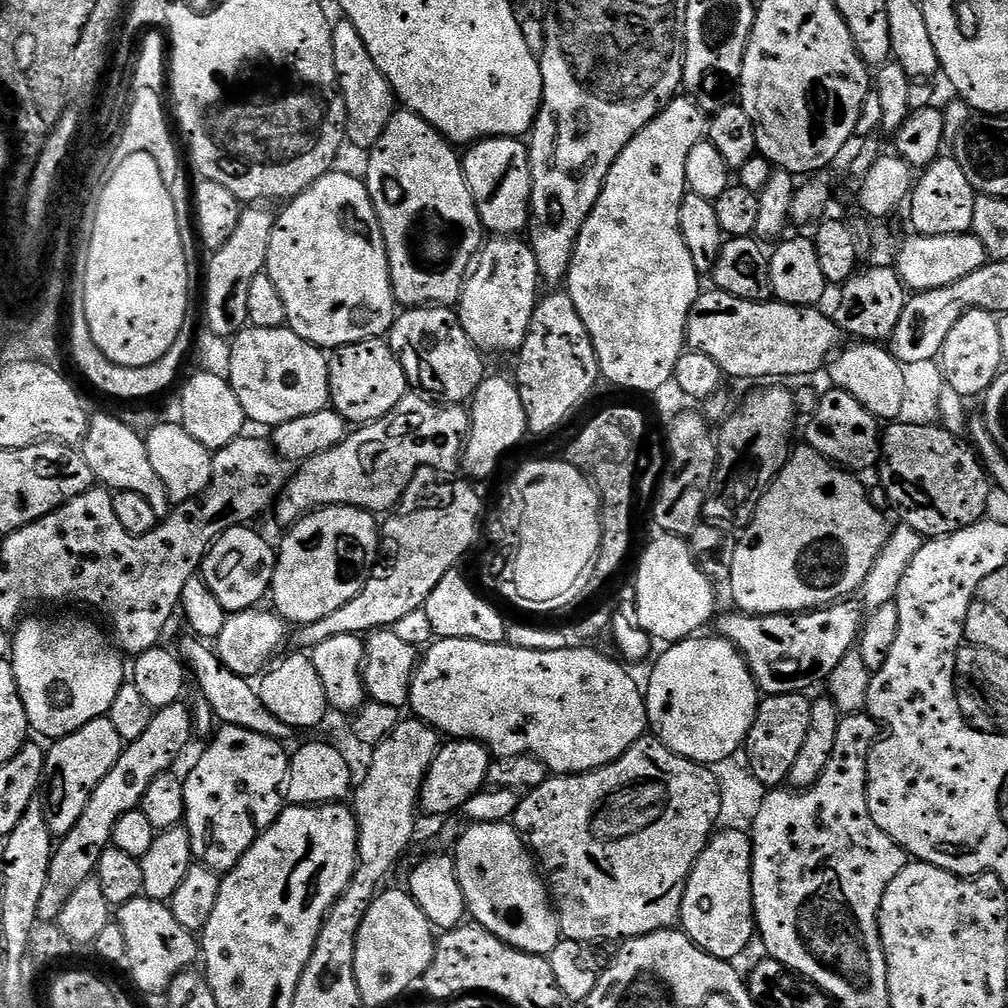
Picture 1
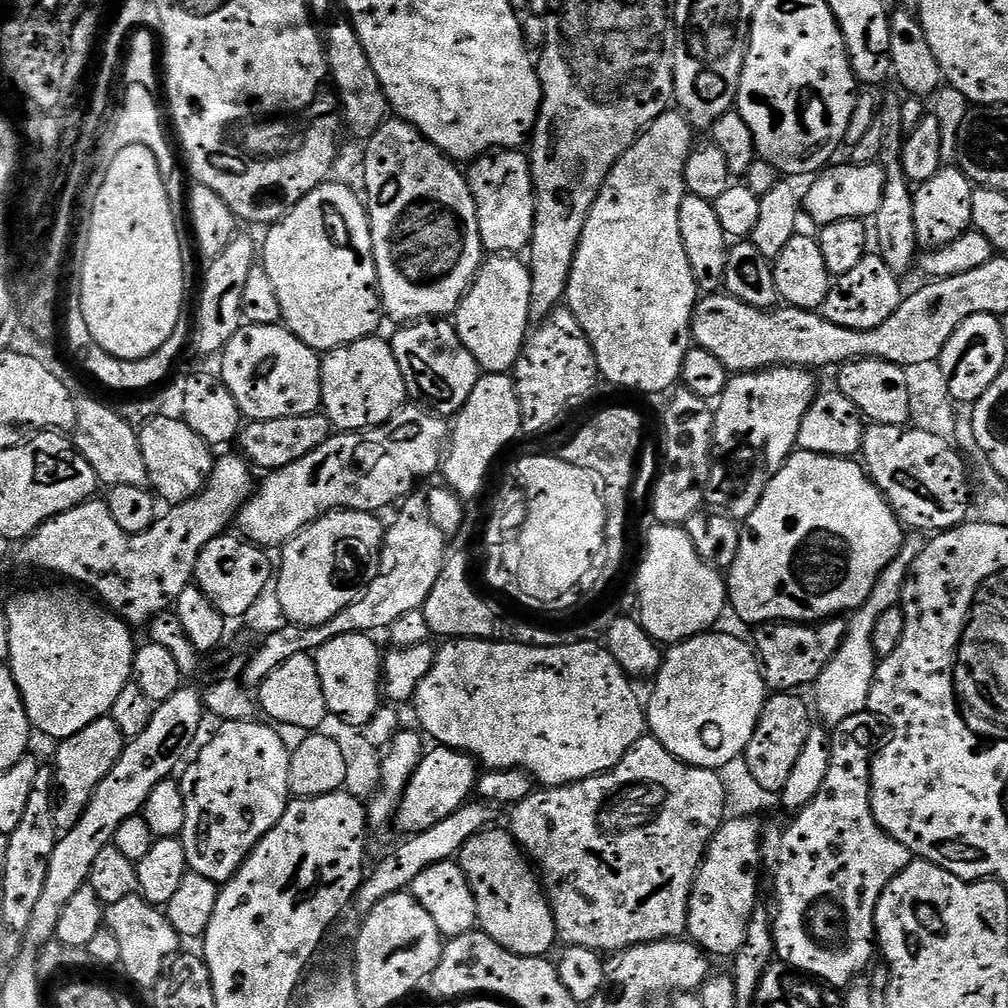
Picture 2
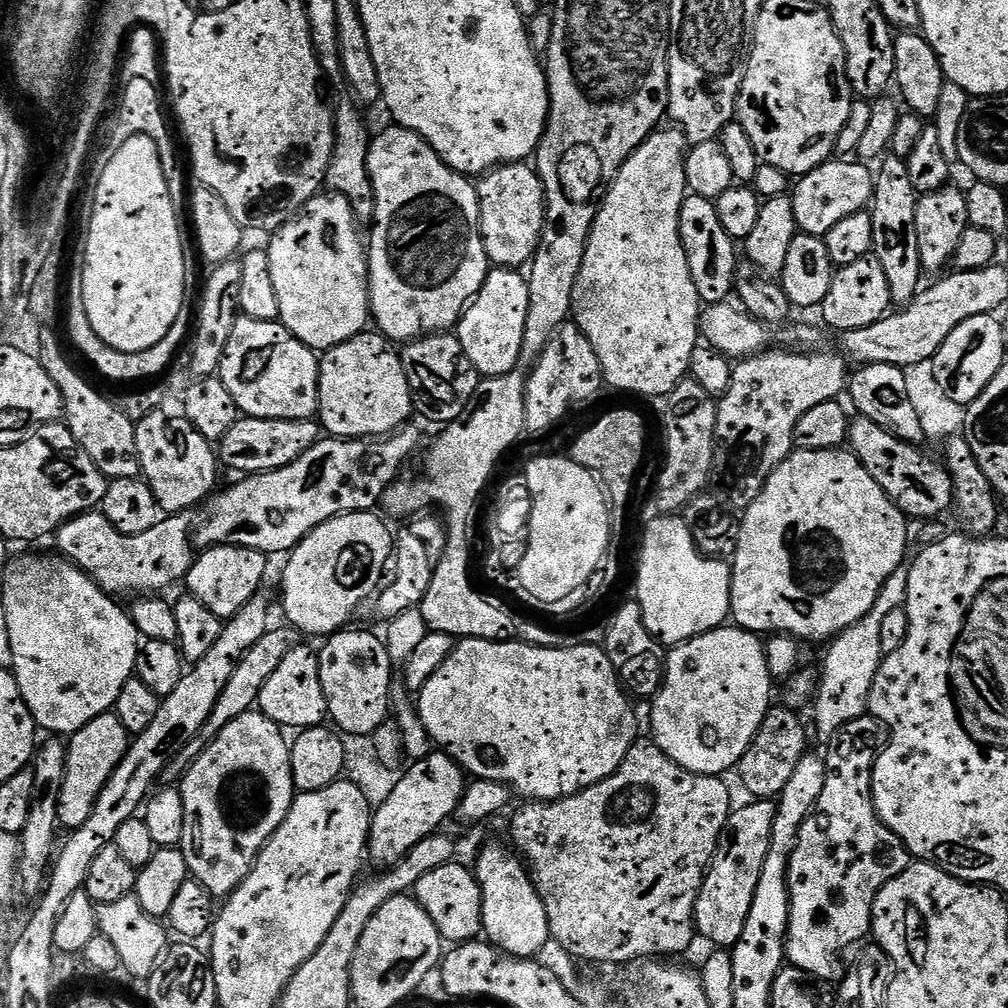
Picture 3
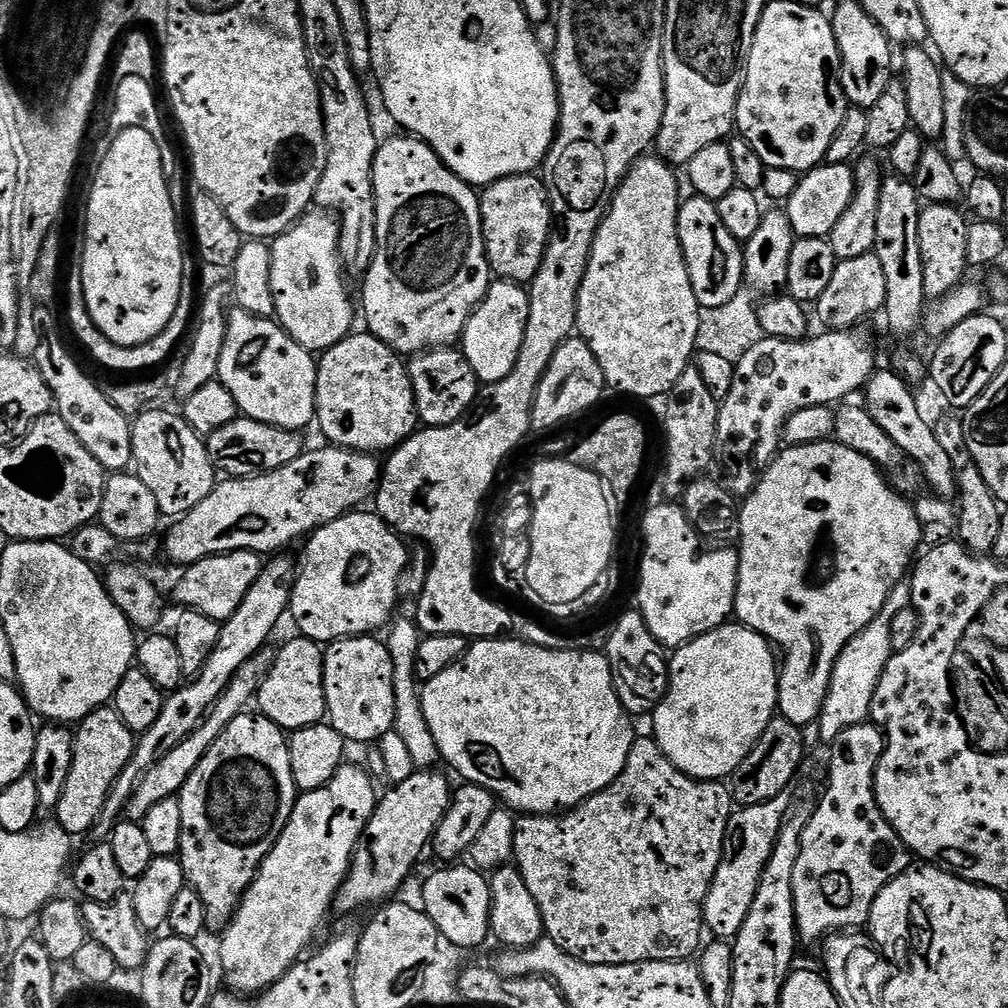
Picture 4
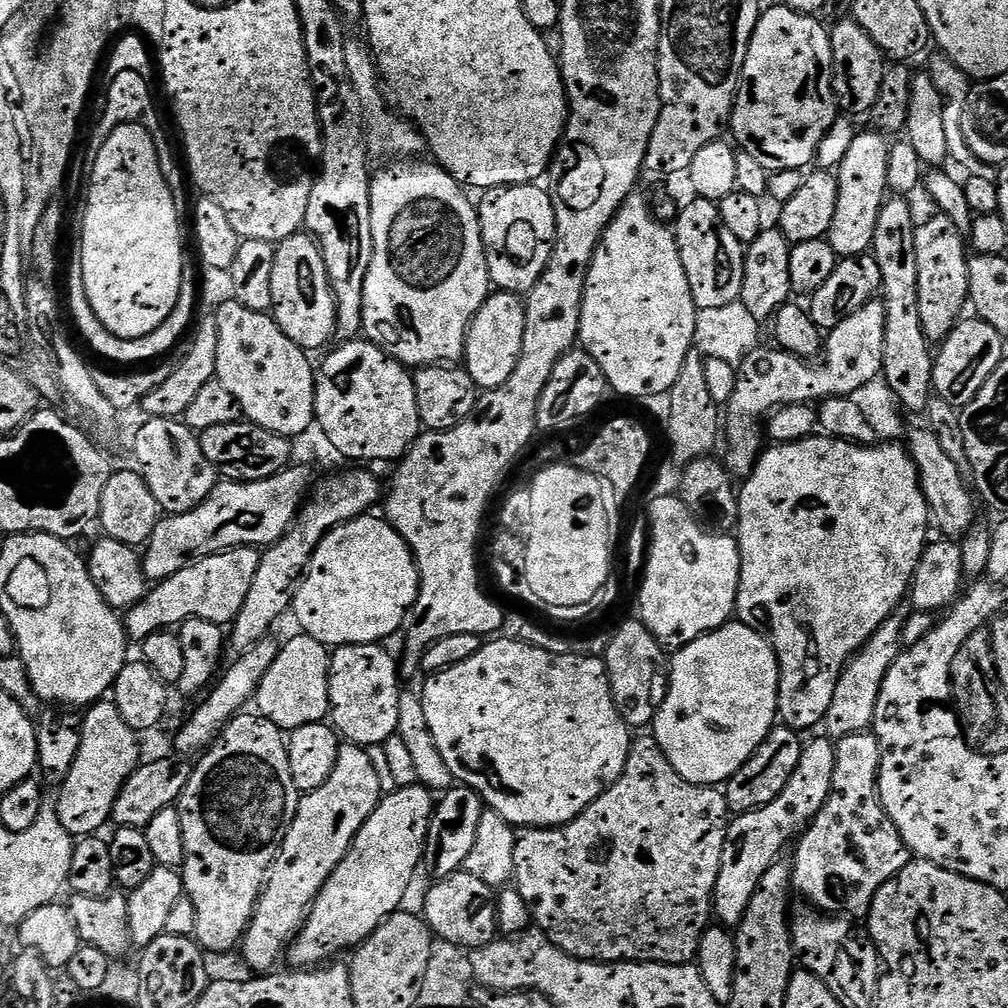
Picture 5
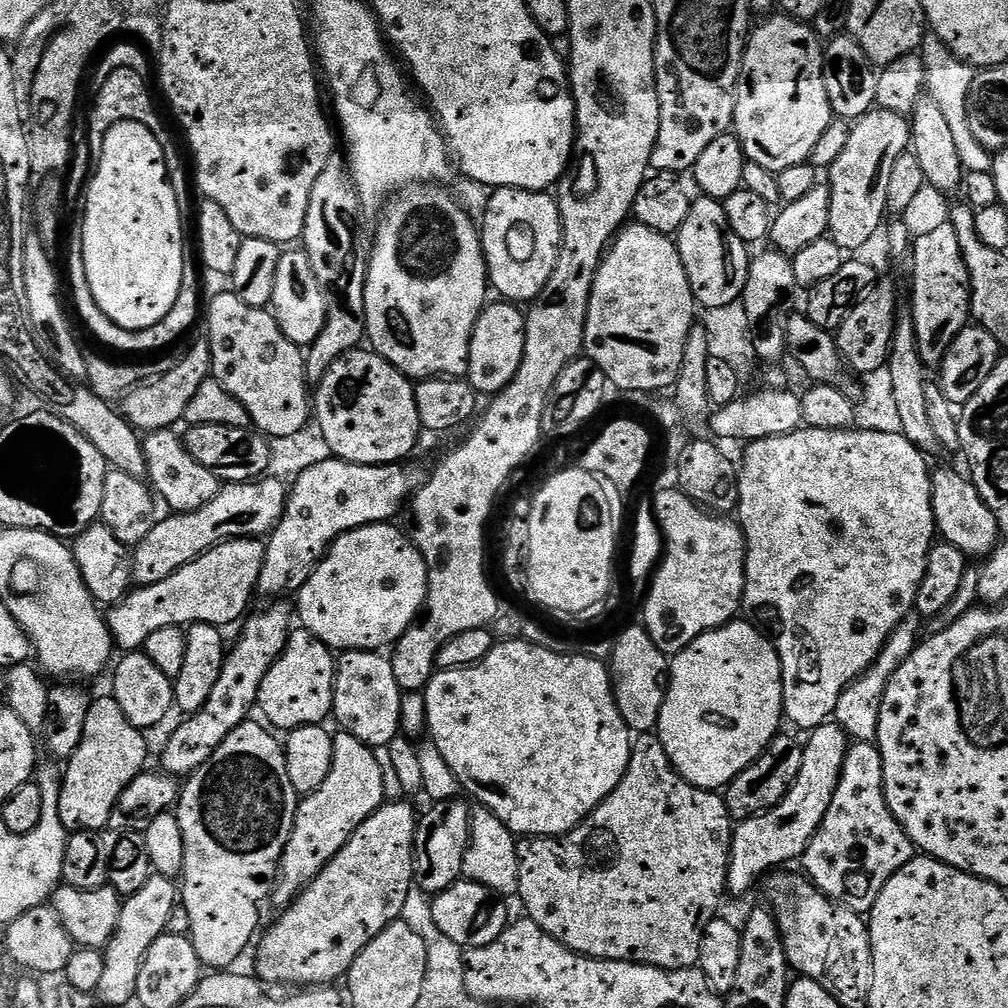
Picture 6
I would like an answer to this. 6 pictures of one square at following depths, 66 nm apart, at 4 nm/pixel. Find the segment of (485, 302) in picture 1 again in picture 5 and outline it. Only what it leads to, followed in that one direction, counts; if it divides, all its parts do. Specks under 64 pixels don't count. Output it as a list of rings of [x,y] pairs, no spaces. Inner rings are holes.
[[[496,290],[472,319],[464,343],[463,363],[477,389],[502,386],[502,382],[506,382],[506,378],[514,374],[514,366],[518,366],[518,358],[522,354],[522,334],[526,334],[524,306],[525,301],[517,293]]]

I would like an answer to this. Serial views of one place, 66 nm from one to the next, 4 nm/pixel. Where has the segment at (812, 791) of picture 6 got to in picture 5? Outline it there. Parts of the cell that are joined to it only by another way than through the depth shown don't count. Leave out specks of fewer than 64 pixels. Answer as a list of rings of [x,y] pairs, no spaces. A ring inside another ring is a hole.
[[[823,739],[804,744],[802,758],[798,758],[798,770],[790,774],[786,790],[782,790],[774,802],[753,812],[739,813],[729,823],[714,897],[714,916],[721,925],[735,926],[740,923],[746,914],[746,906],[750,906],[754,890],[758,890],[758,882],[762,882],[762,874],[766,874],[766,870],[783,857],[780,855],[784,847],[788,843],[791,845],[803,833],[828,801],[832,792],[836,749],[831,739]]]

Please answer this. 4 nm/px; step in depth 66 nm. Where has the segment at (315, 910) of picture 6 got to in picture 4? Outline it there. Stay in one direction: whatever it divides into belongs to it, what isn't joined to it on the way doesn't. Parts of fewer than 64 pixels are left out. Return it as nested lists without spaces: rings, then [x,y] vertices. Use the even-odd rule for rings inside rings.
[[[417,770],[406,782],[391,785],[387,789],[389,792],[379,797],[374,814],[370,822],[364,827],[364,834],[356,851],[352,854],[352,865],[348,867],[348,874],[345,876],[342,886],[336,895],[335,911],[356,912],[359,908],[368,908],[371,904],[375,906],[383,905],[391,901],[397,895],[406,882],[406,878],[413,875],[416,863],[420,860],[420,855],[432,843],[432,836],[436,833],[436,828],[442,822],[446,810],[452,805],[453,785],[448,785],[446,777],[440,770]]]

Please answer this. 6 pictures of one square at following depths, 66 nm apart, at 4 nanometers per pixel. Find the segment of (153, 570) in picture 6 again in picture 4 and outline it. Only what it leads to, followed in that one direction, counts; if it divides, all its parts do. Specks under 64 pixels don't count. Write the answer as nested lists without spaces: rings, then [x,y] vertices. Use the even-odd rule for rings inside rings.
[[[329,446],[322,450],[305,451],[304,455],[294,458],[294,462],[264,476],[221,479],[212,492],[194,506],[194,510],[173,523],[176,525],[164,540],[164,552],[179,566],[196,564],[207,556],[221,556],[224,552],[279,553],[299,536],[307,537],[322,525],[367,505],[364,503],[373,499],[381,471],[381,461],[371,452],[352,452],[349,448]]]

